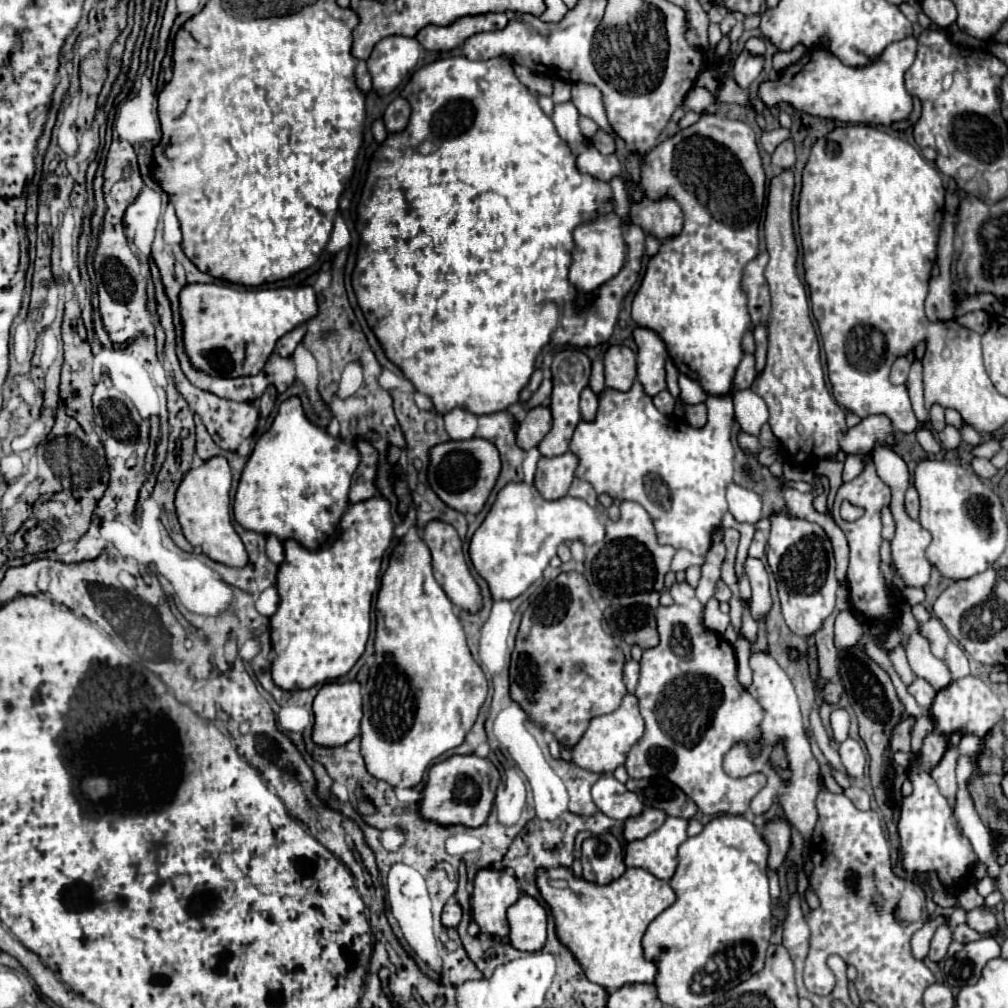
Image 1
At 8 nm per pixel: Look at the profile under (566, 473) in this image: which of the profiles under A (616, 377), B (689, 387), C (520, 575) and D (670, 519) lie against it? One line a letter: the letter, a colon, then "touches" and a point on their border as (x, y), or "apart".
A: apart
B: apart
C: touches (545, 498)
D: touches (577, 461)

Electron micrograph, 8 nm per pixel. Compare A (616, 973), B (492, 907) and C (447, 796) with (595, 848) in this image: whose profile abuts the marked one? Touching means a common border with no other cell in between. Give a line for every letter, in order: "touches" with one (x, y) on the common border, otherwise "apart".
A: touches (606, 883)
B: apart
C: apart

